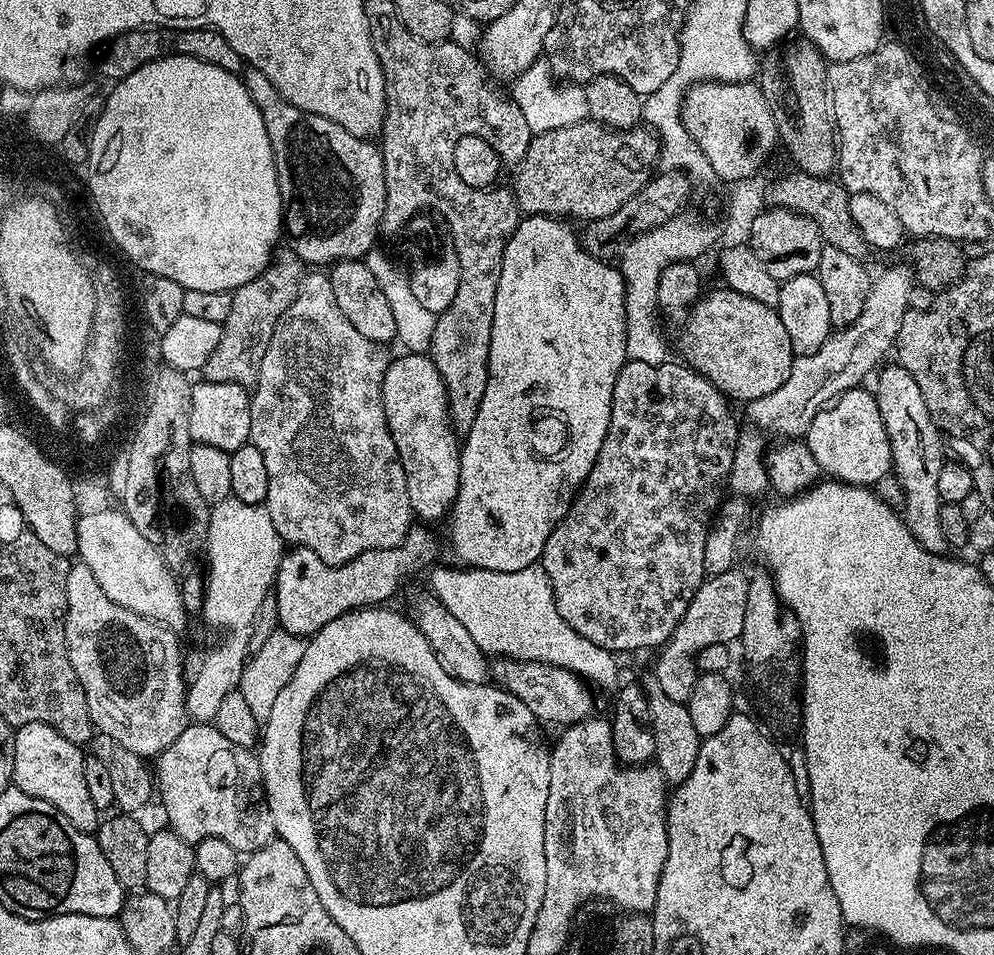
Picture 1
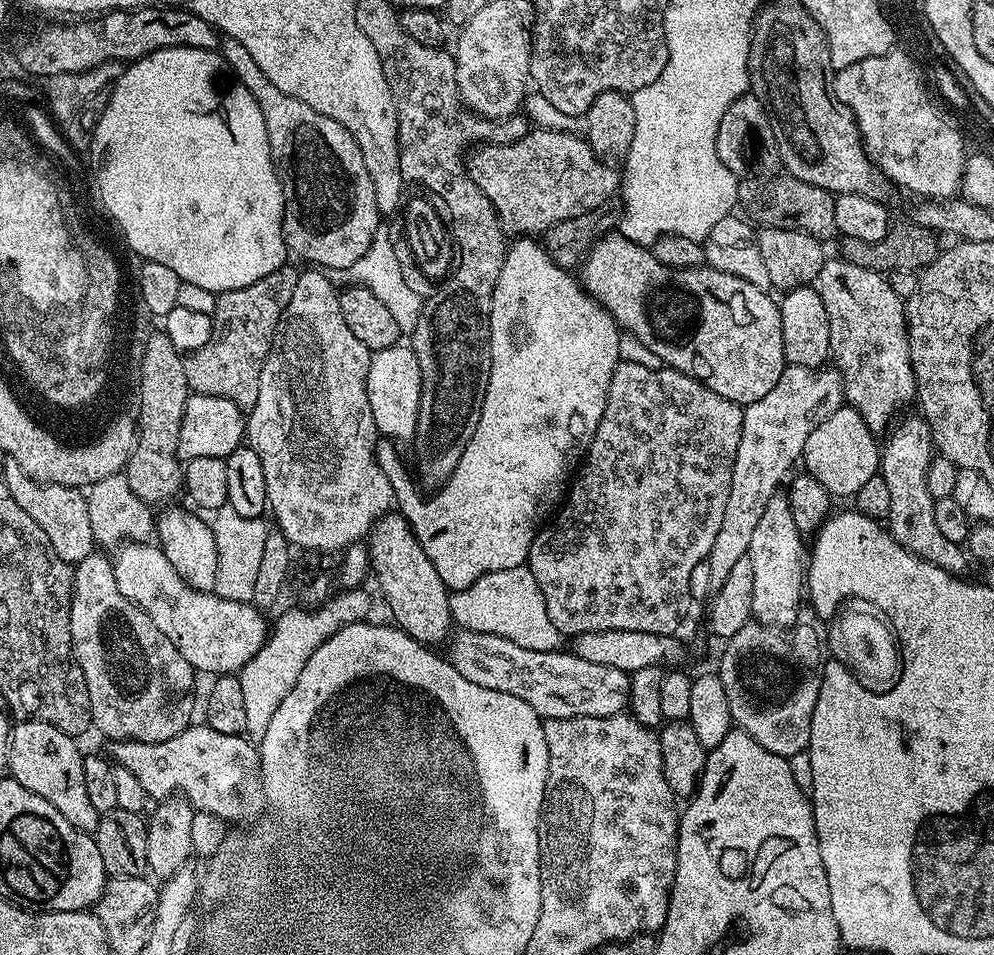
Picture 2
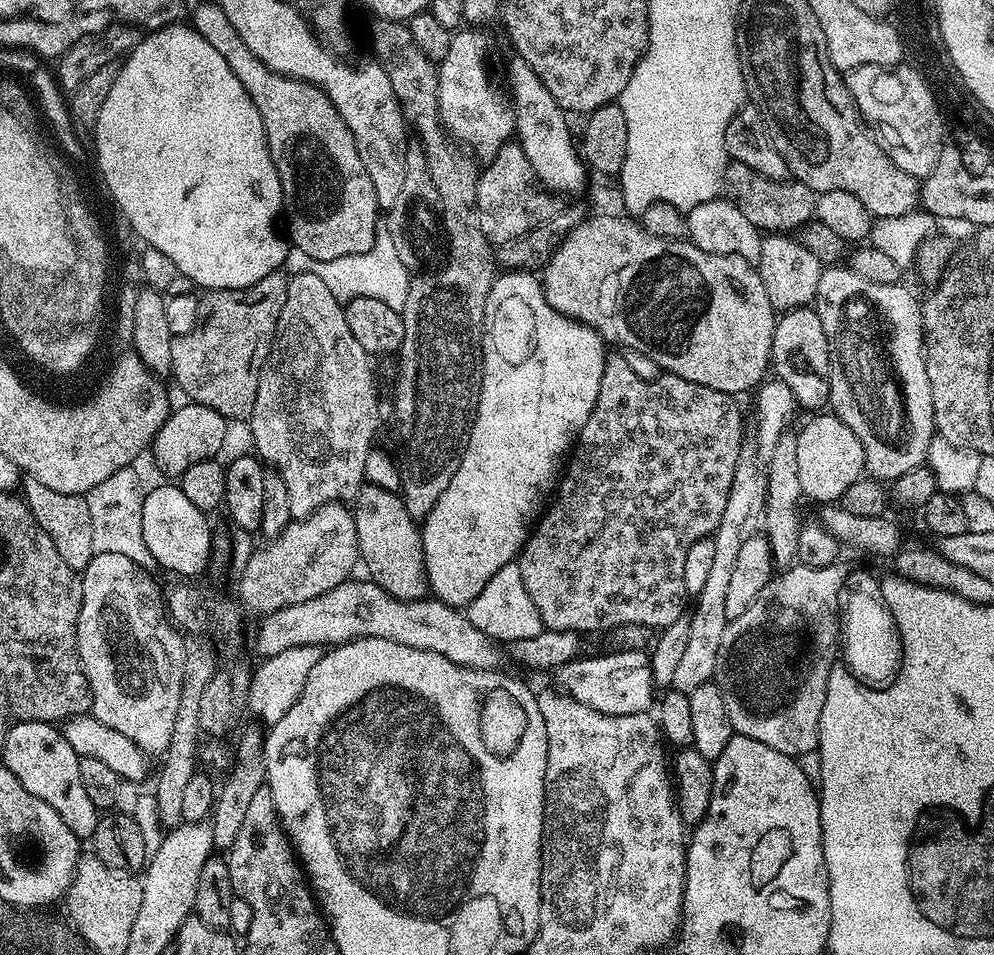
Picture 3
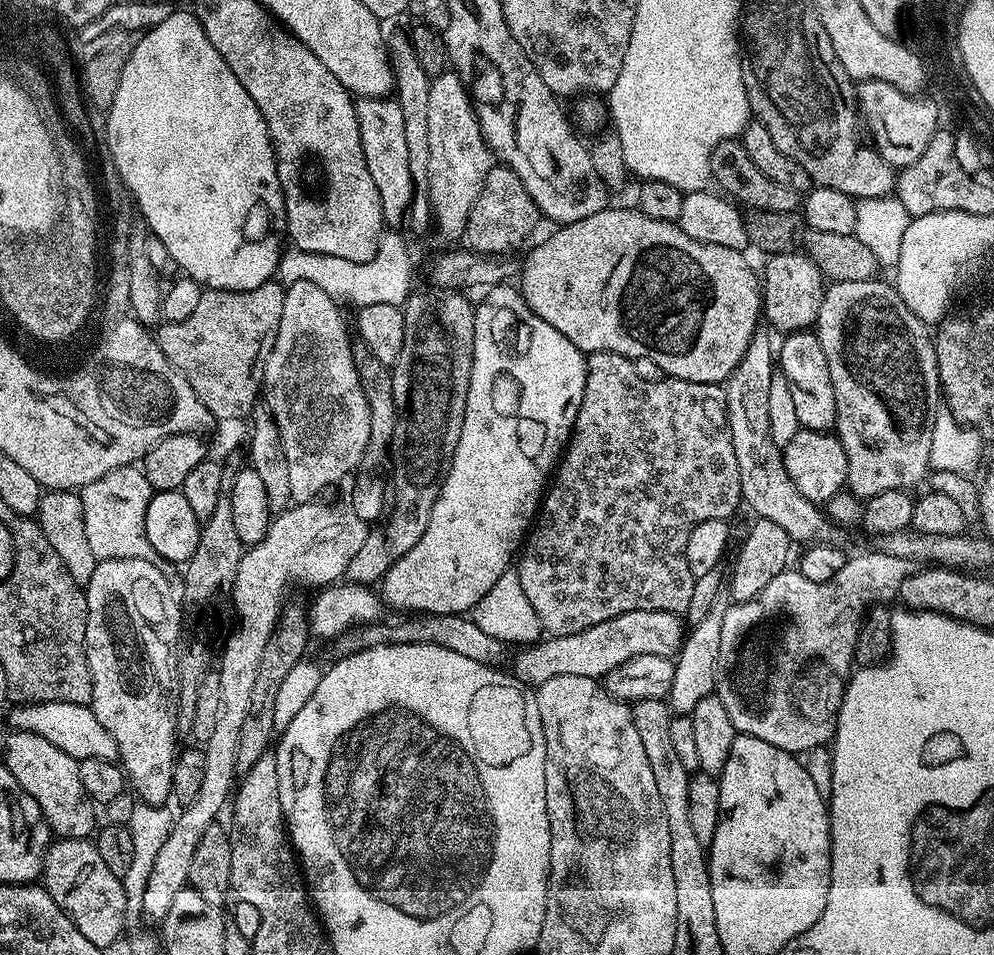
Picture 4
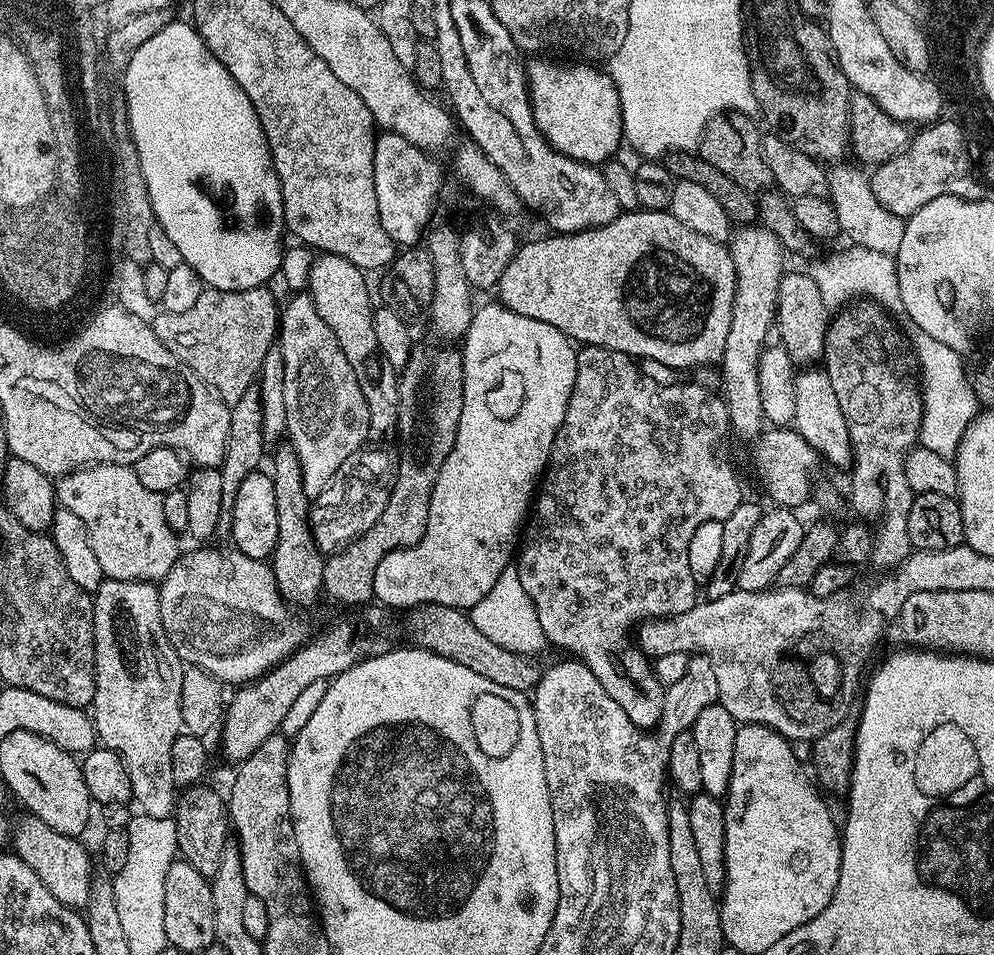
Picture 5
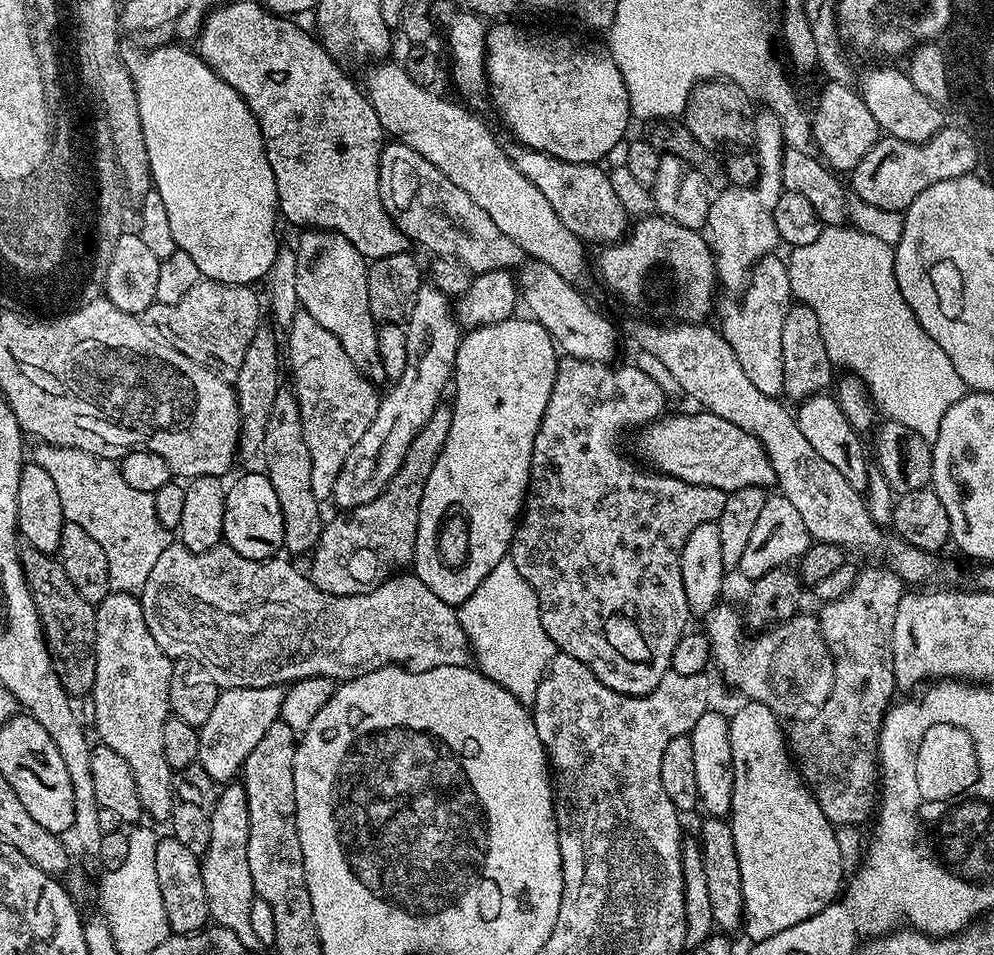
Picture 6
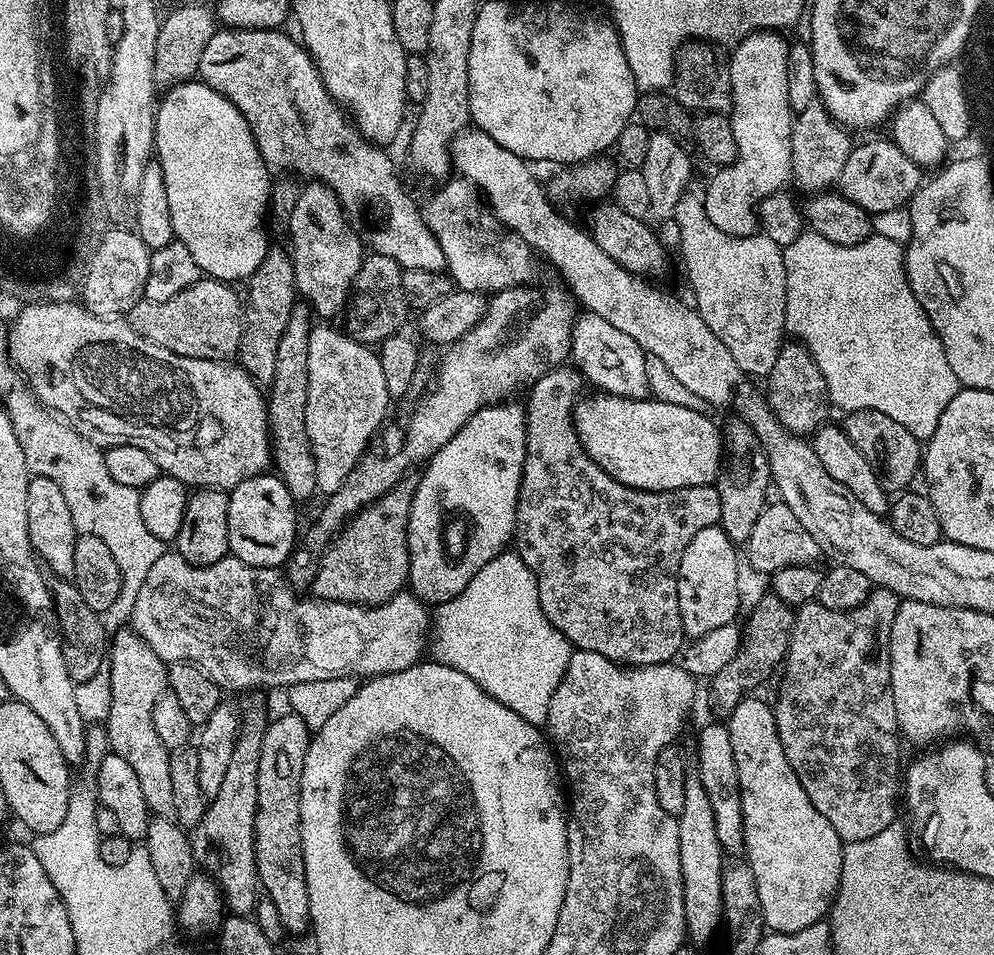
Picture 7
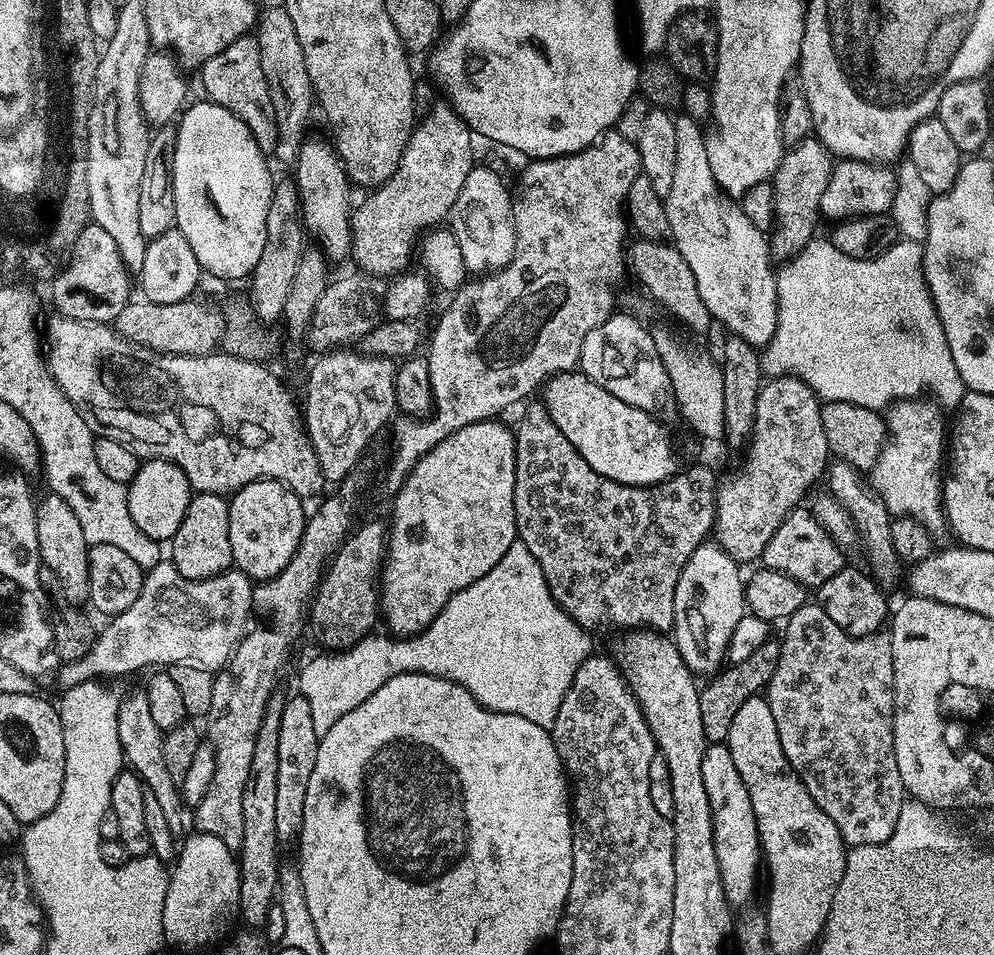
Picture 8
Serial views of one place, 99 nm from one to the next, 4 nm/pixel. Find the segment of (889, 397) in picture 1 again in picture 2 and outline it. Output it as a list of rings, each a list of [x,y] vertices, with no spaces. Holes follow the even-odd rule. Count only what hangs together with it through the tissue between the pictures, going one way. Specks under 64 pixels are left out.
[[[915,415],[906,417],[904,421],[901,419],[887,433],[888,441],[883,441],[882,444],[879,475],[883,476],[887,488],[890,489],[890,514],[886,527],[902,547],[909,548],[918,558],[928,560],[942,570],[963,577],[967,573],[964,571],[968,568],[970,556],[961,545],[949,542],[936,525],[934,500],[926,482],[926,474],[930,470],[930,462],[934,455],[932,432],[928,429],[923,415]]]

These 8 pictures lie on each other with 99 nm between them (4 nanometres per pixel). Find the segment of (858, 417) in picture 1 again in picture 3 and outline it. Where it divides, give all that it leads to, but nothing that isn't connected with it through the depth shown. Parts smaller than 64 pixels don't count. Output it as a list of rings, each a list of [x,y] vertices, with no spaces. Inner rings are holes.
[[[816,414],[813,420],[808,420],[804,424],[801,432],[795,433],[796,445],[798,446],[798,482],[802,482],[802,493],[812,500],[817,500],[817,505],[828,506],[839,501],[842,494],[846,494],[846,489],[854,486],[856,480],[865,475],[864,451],[862,444],[858,442],[854,432],[834,415]]]

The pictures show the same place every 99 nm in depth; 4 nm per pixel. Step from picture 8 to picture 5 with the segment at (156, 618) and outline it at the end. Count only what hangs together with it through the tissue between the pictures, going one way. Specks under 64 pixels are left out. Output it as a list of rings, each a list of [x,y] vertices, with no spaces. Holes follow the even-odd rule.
[[[212,546],[197,547],[197,552],[185,551],[170,574],[159,581],[162,626],[170,646],[174,646],[185,665],[205,668],[225,685],[244,686],[259,680],[304,644],[304,628],[292,617],[293,609],[278,590],[272,569],[265,561],[250,558],[232,546],[225,552],[208,547]],[[425,604],[411,609],[412,617],[408,620],[408,628],[417,645],[428,652],[438,654],[447,660],[458,662],[474,674],[482,674],[482,678],[490,678],[490,682],[498,682],[498,686],[510,686],[510,690],[531,693],[540,681],[541,665],[538,666],[533,657],[514,654],[514,650],[506,650],[498,646],[498,642],[490,642],[478,626],[474,626],[471,615],[459,608],[447,608],[441,604]]]

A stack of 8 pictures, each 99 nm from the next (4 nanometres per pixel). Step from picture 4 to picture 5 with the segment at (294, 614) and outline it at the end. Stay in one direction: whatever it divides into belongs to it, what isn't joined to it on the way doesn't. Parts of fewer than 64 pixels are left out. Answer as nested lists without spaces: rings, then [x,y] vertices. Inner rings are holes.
[[[291,446],[280,447],[284,448],[278,449],[270,456],[270,475],[274,482],[274,510],[278,510],[278,542],[270,557],[270,567],[278,590],[289,605],[297,609],[308,608],[316,599],[321,599],[326,556],[320,551],[312,536],[309,524],[310,497],[306,494],[306,486],[302,486],[302,466]]]

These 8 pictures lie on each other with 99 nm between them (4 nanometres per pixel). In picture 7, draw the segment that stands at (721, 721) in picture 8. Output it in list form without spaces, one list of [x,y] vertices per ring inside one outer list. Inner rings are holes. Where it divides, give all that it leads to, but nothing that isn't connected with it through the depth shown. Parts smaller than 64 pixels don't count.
[[[767,594],[752,608],[752,613],[748,616],[748,621],[743,621],[742,635],[740,645],[738,646],[738,654],[734,654],[734,658],[730,658],[730,662],[726,662],[726,666],[722,666],[722,670],[718,670],[718,674],[711,677],[712,684],[712,704],[718,711],[723,714],[730,714],[734,710],[734,706],[738,706],[738,702],[742,702],[749,694],[755,693],[759,684],[764,684],[772,676],[772,671],[779,669],[783,665],[790,646],[790,638],[794,630],[794,622],[796,614],[793,605],[787,604],[778,598],[775,594]]]

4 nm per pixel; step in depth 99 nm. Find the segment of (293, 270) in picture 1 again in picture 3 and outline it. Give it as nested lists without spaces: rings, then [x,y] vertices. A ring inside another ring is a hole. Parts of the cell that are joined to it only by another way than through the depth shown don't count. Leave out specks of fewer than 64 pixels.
[[[283,271],[266,274],[258,282],[245,288],[222,288],[207,293],[203,297],[200,309],[200,320],[190,330],[190,334],[182,334],[172,338],[170,346],[170,376],[185,392],[187,399],[193,404],[210,406],[210,410],[218,410],[229,422],[247,421],[254,410],[254,398],[258,398],[258,378],[262,366],[272,349],[272,339],[276,336],[276,327],[282,306],[286,306],[286,290],[289,277]]]

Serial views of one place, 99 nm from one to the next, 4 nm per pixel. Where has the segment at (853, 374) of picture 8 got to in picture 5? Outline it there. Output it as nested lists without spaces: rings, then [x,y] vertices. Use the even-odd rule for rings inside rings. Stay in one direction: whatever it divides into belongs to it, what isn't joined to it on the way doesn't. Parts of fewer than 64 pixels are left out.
[[[855,246],[847,247],[841,252],[830,253],[825,260],[818,261],[813,268],[810,268],[810,275],[814,278],[814,282],[818,282],[822,302],[826,302],[830,310],[839,310],[857,298],[867,298],[873,300],[875,304],[881,304],[889,314],[903,313],[902,290],[898,290],[895,255]],[[915,326],[909,329],[906,336],[914,345],[918,372],[922,377],[924,398],[924,417],[920,423],[919,447],[934,450],[934,453],[949,458],[955,457],[958,446],[962,442],[962,434],[966,434],[968,429],[968,423],[978,415],[976,390],[969,373],[968,376],[964,373],[965,357],[959,352],[950,350],[950,346],[930,338],[926,330]]]

